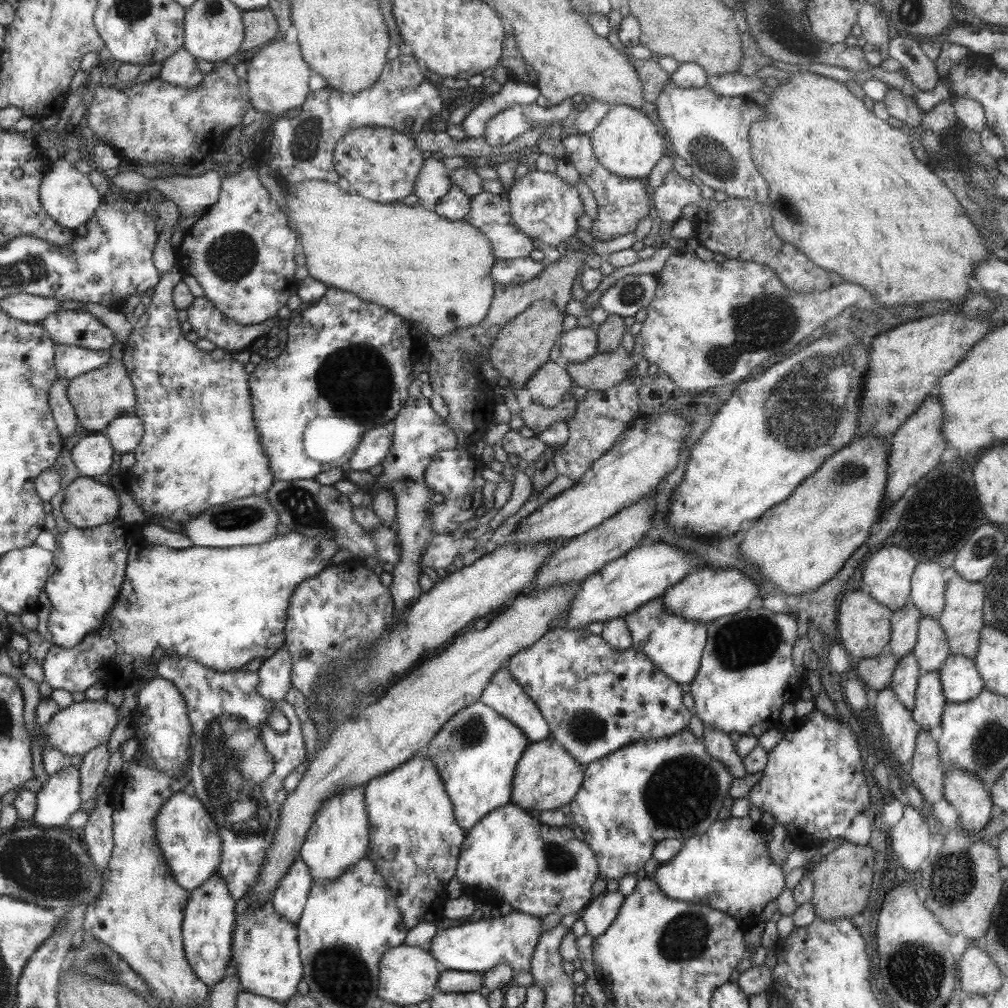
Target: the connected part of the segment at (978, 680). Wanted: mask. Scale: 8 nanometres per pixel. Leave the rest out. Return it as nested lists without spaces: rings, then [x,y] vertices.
[[[950,655],[938,671],[942,692],[949,703],[974,699],[985,688],[977,665],[970,657]]]

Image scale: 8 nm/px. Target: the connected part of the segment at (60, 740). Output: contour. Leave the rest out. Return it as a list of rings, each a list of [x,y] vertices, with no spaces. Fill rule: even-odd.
[[[85,698],[84,701],[73,703],[68,708],[59,712],[55,719],[46,727],[47,740],[53,748],[63,752],[65,756],[84,757],[91,750],[99,746],[109,744],[109,736],[113,736],[115,728],[119,726],[122,719],[119,717],[119,708],[109,702],[93,702]]]

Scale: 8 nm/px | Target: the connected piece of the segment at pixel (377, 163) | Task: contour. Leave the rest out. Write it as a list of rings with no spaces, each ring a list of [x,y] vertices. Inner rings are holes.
[[[361,127],[344,134],[333,149],[333,166],[350,184],[353,193],[378,204],[399,203],[413,194],[423,156],[409,135],[392,128]]]

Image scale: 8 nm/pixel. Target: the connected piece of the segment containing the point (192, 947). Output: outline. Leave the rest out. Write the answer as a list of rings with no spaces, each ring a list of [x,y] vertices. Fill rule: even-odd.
[[[215,874],[191,892],[189,904],[186,908],[182,933],[187,959],[194,968],[198,979],[209,990],[225,978],[226,966],[231,958],[233,927],[236,920],[234,902],[235,900],[230,896],[225,881]]]

